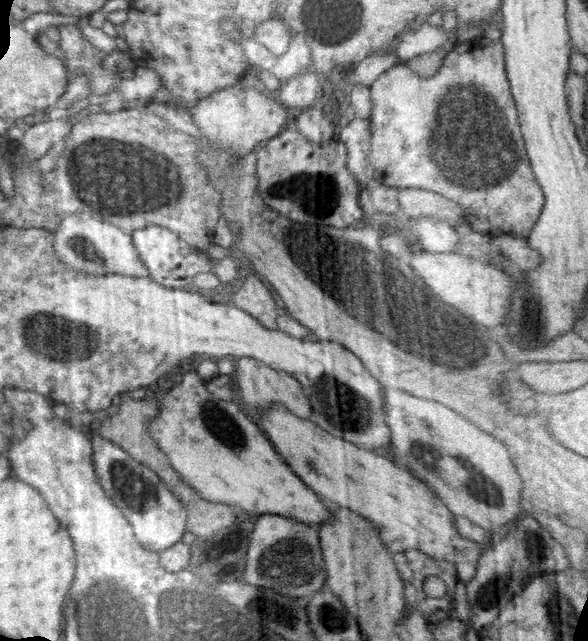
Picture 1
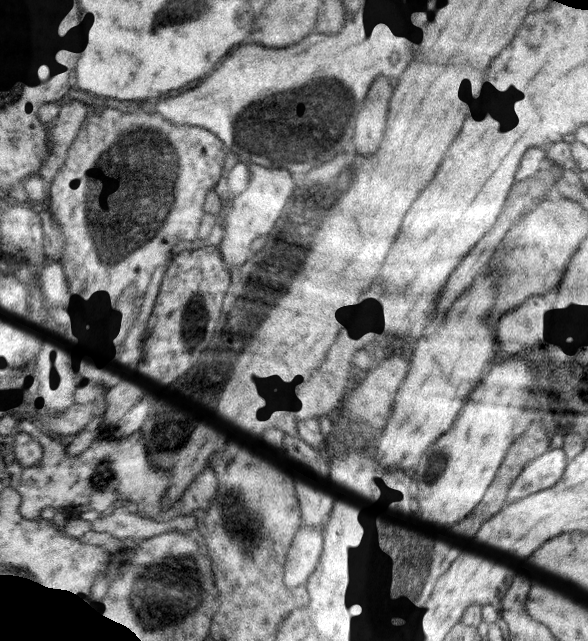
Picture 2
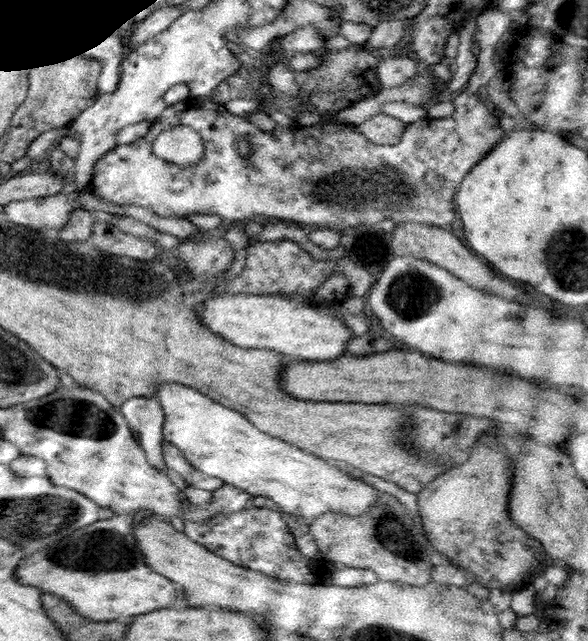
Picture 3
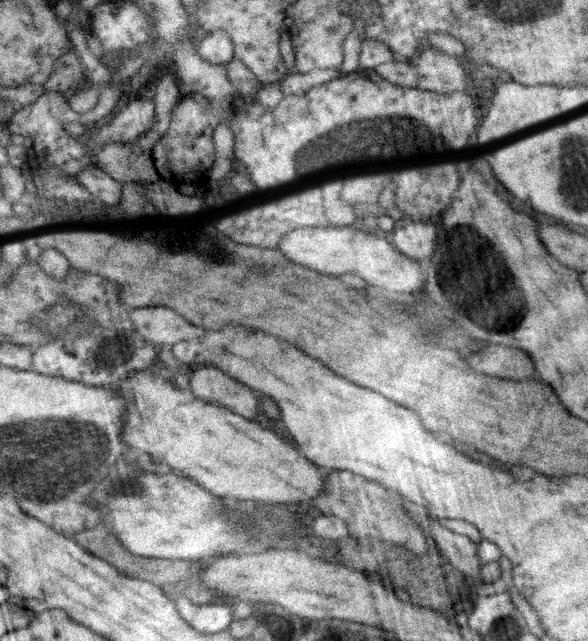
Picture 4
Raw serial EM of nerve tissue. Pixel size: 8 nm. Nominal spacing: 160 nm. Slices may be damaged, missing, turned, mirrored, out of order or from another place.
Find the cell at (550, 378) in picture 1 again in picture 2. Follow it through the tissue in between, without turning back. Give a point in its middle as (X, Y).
(369, 128)

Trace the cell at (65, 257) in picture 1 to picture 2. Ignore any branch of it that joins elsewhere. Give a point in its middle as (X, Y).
(304, 557)

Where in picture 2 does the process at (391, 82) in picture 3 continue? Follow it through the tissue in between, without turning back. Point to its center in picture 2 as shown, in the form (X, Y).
(73, 114)

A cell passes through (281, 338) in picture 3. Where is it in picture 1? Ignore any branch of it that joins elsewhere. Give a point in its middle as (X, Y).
(477, 288)

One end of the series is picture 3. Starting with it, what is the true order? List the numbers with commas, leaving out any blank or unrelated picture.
3, 4, 2, 1

